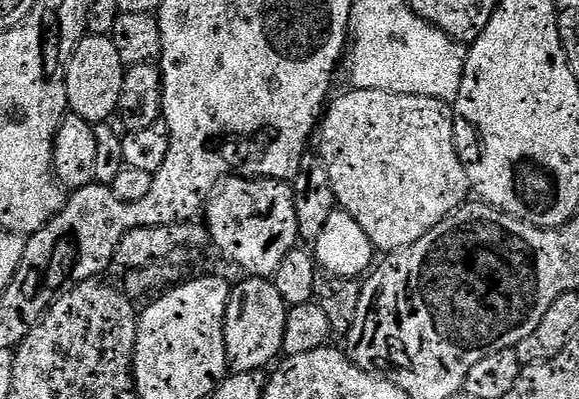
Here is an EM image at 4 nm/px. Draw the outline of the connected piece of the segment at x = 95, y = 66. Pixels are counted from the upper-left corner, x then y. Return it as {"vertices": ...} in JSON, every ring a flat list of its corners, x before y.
{"vertices":[[83,37,66,62,66,105,69,113,76,115,77,118,97,124,115,117,127,67,122,65,120,52,113,37,90,37]]}

